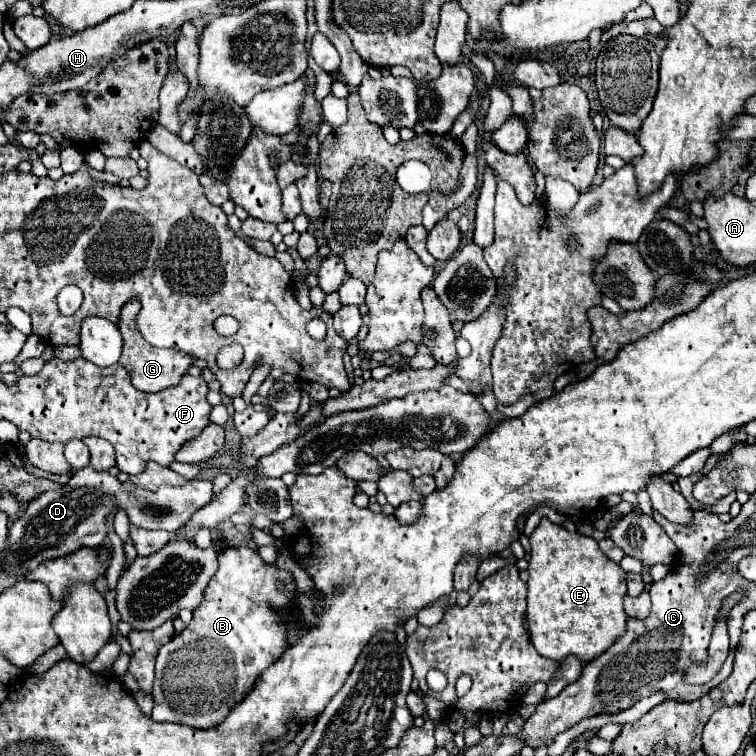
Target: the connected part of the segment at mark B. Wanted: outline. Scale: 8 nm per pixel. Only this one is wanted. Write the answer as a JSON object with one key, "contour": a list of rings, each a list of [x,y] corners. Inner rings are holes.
{"contour":[[[228,547],[222,553],[218,553],[218,561],[220,567],[216,575],[210,579],[204,591],[202,605],[198,605],[198,611],[194,611],[192,621],[158,651],[156,679],[152,685],[154,721],[182,723],[196,729],[208,729],[220,723],[230,713],[230,709],[250,693],[258,675],[286,651],[286,635],[290,627],[284,615],[272,607],[286,609],[292,605],[292,573],[282,571],[276,565],[266,565],[260,559],[260,555],[250,547]],[[278,581],[282,581],[284,587],[278,587]]]}

